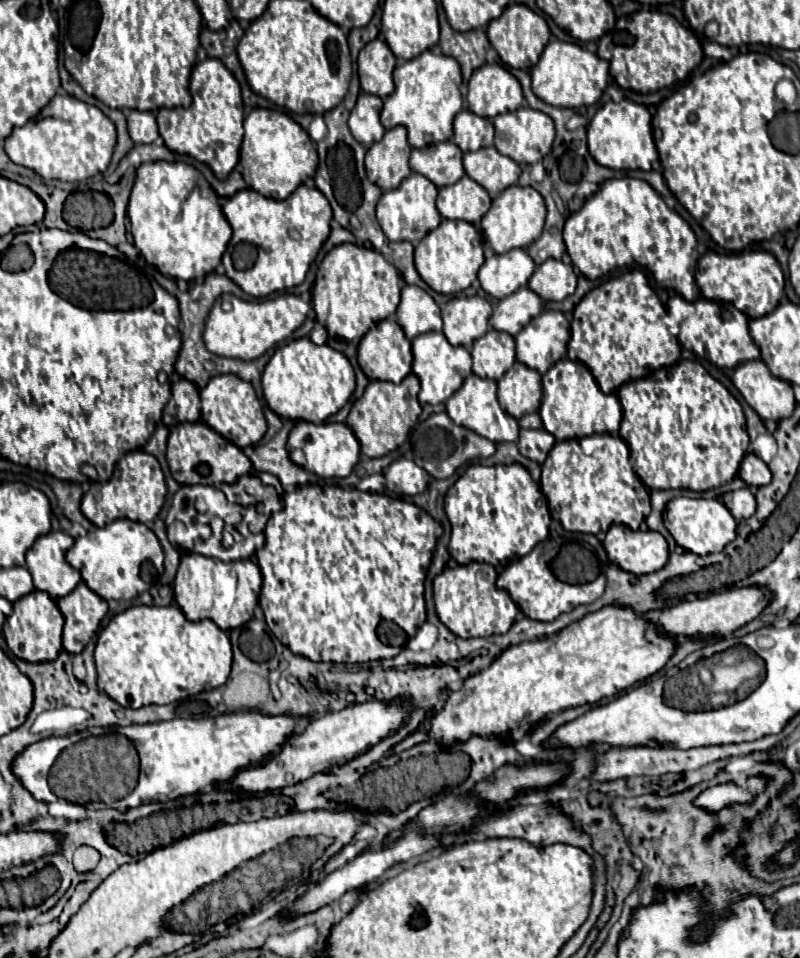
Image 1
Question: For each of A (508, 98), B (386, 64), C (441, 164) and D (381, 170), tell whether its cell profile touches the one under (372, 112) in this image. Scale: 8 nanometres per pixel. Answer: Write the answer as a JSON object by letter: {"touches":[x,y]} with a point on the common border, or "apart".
{"A":"apart","B":{"touches":[373,94]},"C":"apart","D":{"touches":[378,140]}}

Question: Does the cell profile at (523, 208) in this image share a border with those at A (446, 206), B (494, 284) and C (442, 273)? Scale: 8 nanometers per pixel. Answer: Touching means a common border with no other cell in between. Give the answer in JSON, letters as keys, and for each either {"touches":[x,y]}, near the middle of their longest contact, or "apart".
{"A":{"touches":[486,212]},"B":{"touches":[508,250]},"C":{"touches":[481,235]}}

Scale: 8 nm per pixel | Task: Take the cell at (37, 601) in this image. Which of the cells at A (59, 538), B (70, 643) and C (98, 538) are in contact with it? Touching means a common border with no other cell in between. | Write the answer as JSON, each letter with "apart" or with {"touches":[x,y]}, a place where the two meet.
{"A":{"touches":[47,592]},"B":{"touches":[63,623]},"C":"apart"}

